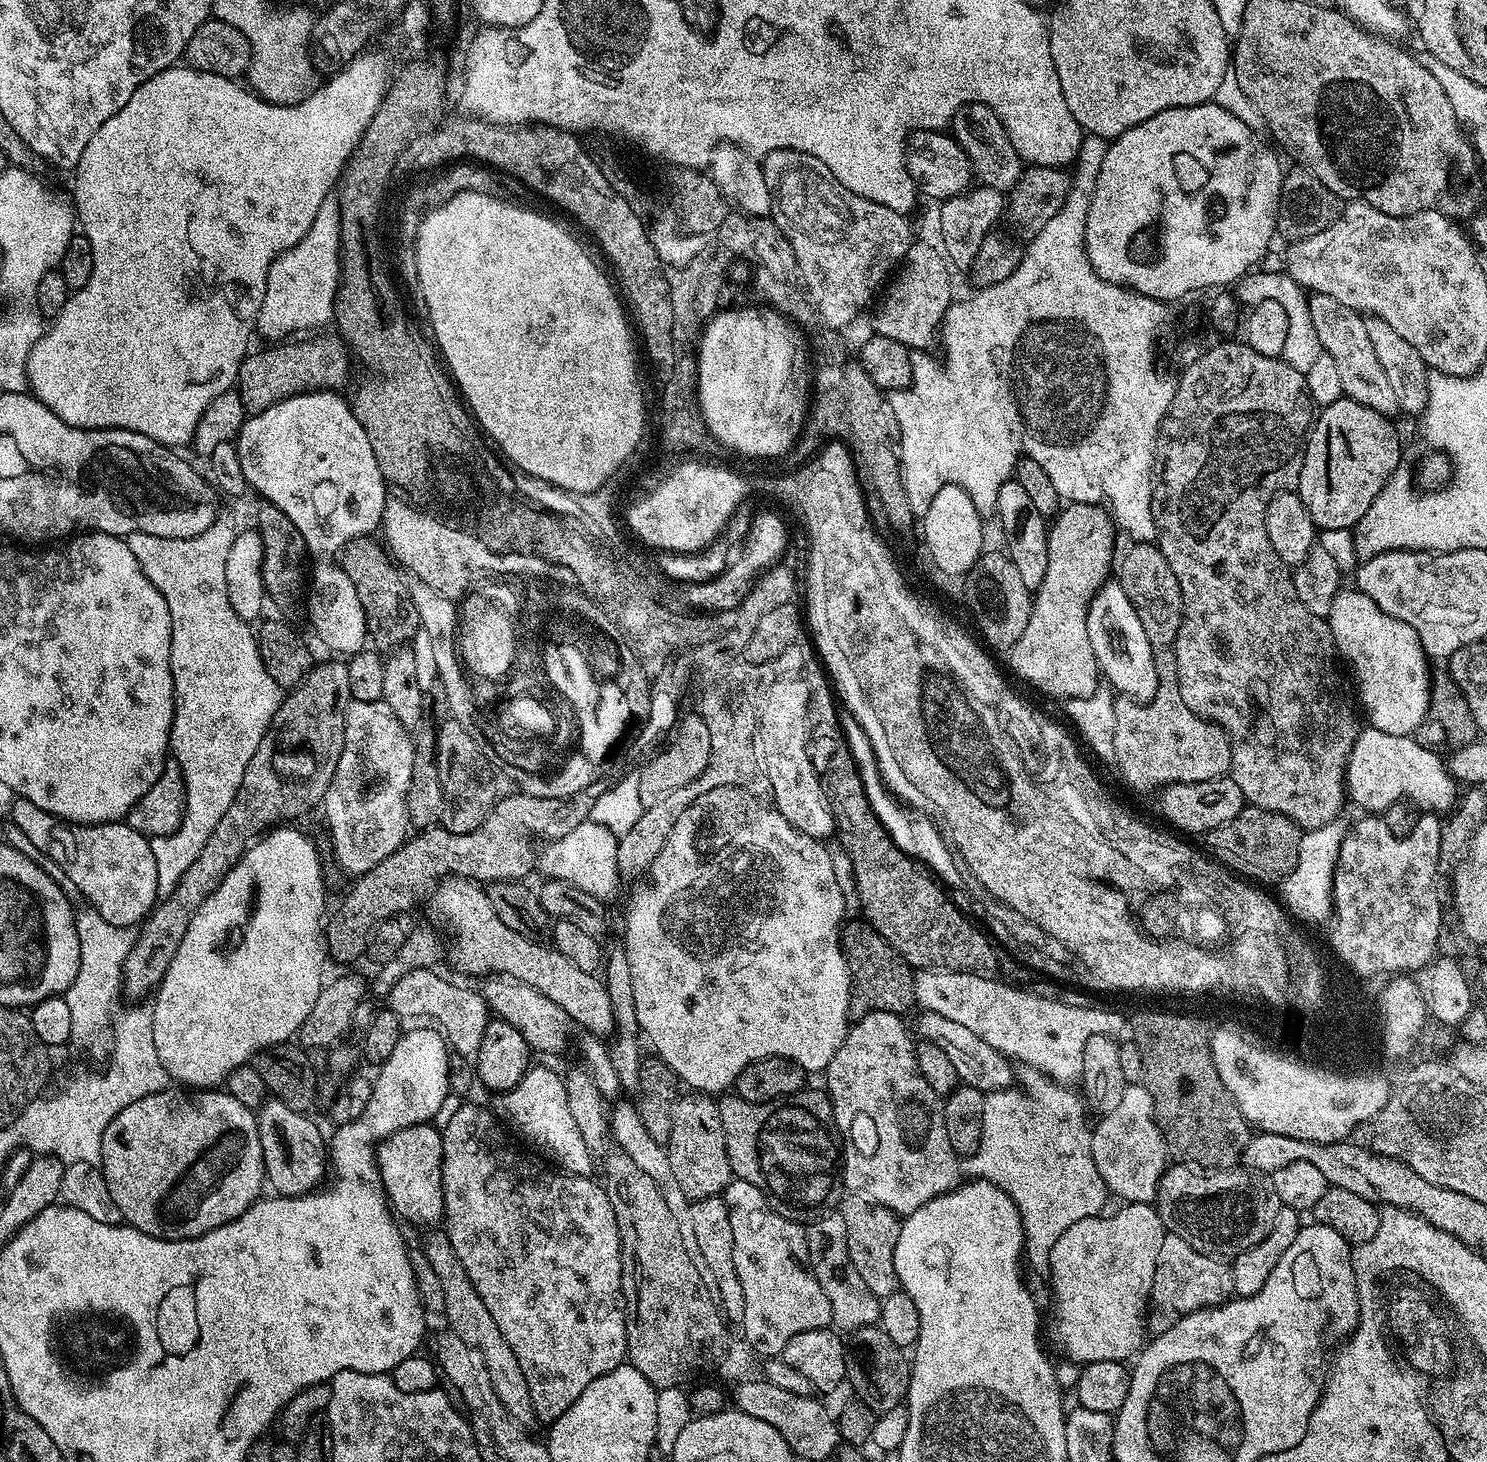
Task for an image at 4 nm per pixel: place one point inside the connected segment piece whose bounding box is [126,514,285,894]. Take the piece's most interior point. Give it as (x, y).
(225, 699)

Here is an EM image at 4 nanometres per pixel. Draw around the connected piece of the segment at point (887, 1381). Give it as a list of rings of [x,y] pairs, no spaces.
[[[879,1326],[861,1327],[851,1333],[846,1344],[846,1376],[856,1387],[855,1395],[871,1412],[883,1414],[901,1407],[908,1395],[910,1360]]]

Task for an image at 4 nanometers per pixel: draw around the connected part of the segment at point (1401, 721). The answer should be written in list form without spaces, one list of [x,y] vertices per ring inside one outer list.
[[[1341,587],[1340,593],[1334,598],[1334,606],[1330,606],[1327,616],[1328,628],[1336,643],[1336,651],[1341,657],[1348,659],[1352,667],[1352,676],[1356,679],[1354,692],[1358,697],[1359,707],[1363,715],[1368,715],[1367,723],[1386,734],[1406,736],[1415,733],[1417,726],[1426,718],[1428,703],[1432,693],[1432,677],[1430,675],[1430,657],[1424,651],[1423,644],[1413,626],[1400,621],[1390,614],[1384,613],[1364,592],[1355,587]]]

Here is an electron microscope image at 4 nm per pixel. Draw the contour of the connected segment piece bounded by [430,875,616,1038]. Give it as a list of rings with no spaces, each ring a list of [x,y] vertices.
[[[450,875],[441,880],[432,892],[431,902],[433,914],[452,931],[456,939],[452,952],[462,971],[478,978],[498,972],[510,974],[550,998],[569,1021],[572,1019],[578,1027],[593,1032],[593,1037],[608,1038],[613,1035],[616,1027],[614,1006],[610,1006],[610,996],[603,979],[586,970],[578,970],[566,954],[558,954],[558,950],[547,943],[526,938],[518,934],[518,930],[510,930],[510,926],[494,914],[487,891],[477,881]]]

